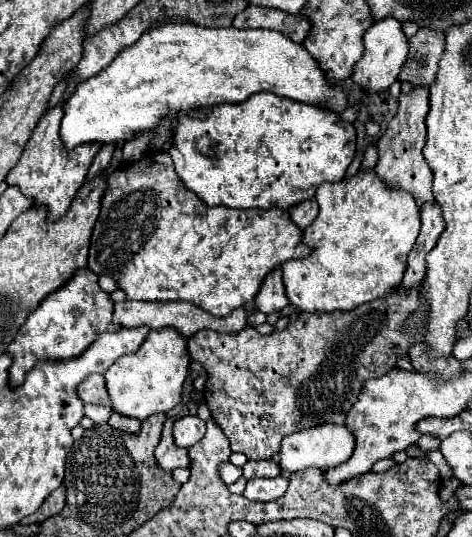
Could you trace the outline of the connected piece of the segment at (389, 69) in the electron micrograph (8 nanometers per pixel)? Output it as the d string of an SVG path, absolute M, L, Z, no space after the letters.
M386 16L378 22L374 22L374 26L370 26L370 30L366 30L366 34L364 34L364 48L366 50L364 50L362 58L354 66L352 80L360 88L366 88L368 92L382 92L394 80L398 80L400 68L408 56L408 38L402 32L402 22L396 20L394 16Z

